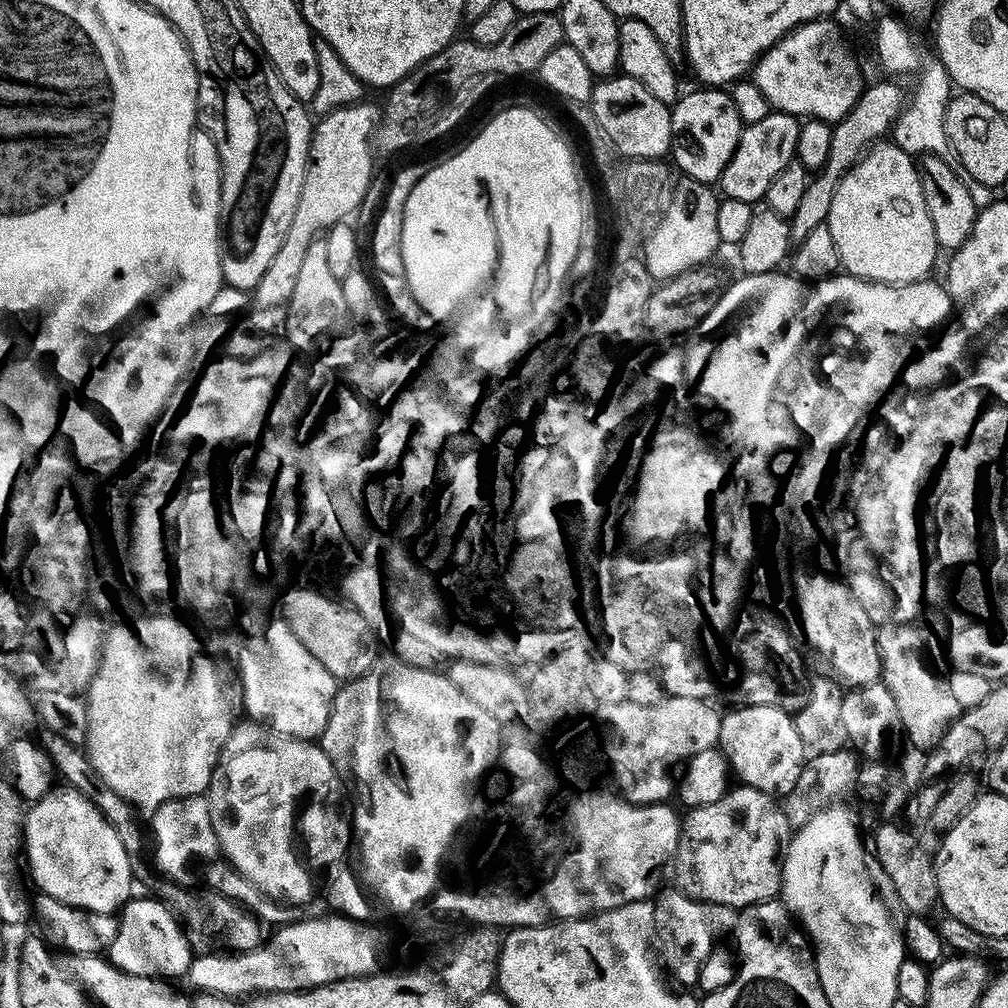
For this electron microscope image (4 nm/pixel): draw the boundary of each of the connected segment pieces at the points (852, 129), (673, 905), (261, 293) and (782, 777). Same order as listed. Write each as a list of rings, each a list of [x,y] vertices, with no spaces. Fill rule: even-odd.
[[[884,78],[881,84],[869,83],[858,102],[842,119],[835,121],[832,137],[830,138],[830,152],[823,168],[819,169],[809,179],[806,190],[802,190],[802,198],[798,201],[798,210],[788,220],[790,238],[793,245],[802,243],[810,234],[810,230],[827,221],[830,214],[830,202],[834,202],[834,190],[844,173],[864,155],[866,149],[873,142],[880,142],[891,133],[893,124],[899,118],[901,109],[905,105],[906,92],[903,92],[891,79]]]
[[[675,886],[668,887],[665,887],[654,900],[654,940],[667,975],[673,981],[676,979],[680,984],[692,986],[702,970],[702,962],[710,958],[710,950],[717,948],[723,941],[720,939],[735,929],[738,912],[730,906],[690,898]]]
[[[361,102],[351,104],[350,106],[342,106],[333,112],[325,112],[315,121],[312,130],[312,144],[308,147],[308,165],[306,166],[306,174],[302,182],[302,194],[298,198],[298,206],[294,210],[294,222],[290,222],[290,230],[286,230],[286,238],[282,238],[282,246],[278,246],[278,254],[274,254],[274,258],[270,261],[270,266],[266,266],[266,274],[262,274],[262,279],[258,281],[258,286],[252,289],[250,300],[256,308],[269,308],[270,306],[287,305],[290,294],[294,294],[294,278],[298,278],[298,266],[302,266],[302,257],[306,254],[306,246],[310,244],[312,239],[319,237],[321,234],[327,233],[328,229],[335,224],[347,221],[348,216],[352,216],[360,208],[360,203],[364,200],[364,195],[368,192],[368,187],[372,184],[372,152],[374,153],[373,136],[378,123],[378,108],[369,102]]]
[[[749,704],[733,709],[733,712],[723,713],[718,747],[738,780],[740,776],[739,783],[762,790],[767,796],[789,796],[810,759],[809,749],[804,746],[793,713],[785,708]]]

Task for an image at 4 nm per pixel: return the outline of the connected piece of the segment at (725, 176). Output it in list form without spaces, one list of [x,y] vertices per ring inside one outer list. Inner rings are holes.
[[[772,111],[769,116],[762,118],[762,122],[743,125],[740,129],[738,146],[726,162],[726,170],[722,170],[718,181],[718,188],[725,197],[737,199],[748,205],[755,205],[763,201],[766,186],[774,182],[774,174],[793,163],[798,146],[798,130],[801,121],[789,112]]]

